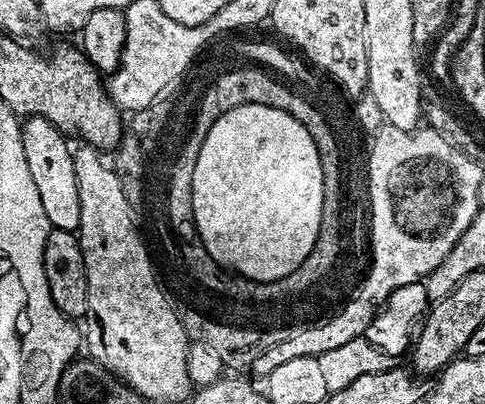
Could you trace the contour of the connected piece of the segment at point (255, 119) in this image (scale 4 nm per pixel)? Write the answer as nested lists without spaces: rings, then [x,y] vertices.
[[[242,104],[218,116],[198,154],[194,188],[194,213],[200,218],[201,238],[208,238],[210,253],[216,254],[220,266],[237,270],[241,279],[270,282],[294,272],[306,260],[319,236],[326,195],[318,148],[314,148],[310,132],[294,116],[278,108]]]

